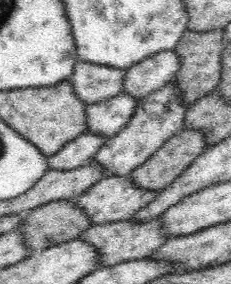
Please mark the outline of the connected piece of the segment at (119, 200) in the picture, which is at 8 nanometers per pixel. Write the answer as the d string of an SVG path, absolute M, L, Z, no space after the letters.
M107 175L102 181L98 181L96 185L92 185L86 193L82 193L74 204L82 208L90 216L92 225L107 224L124 220L131 221L132 217L140 209L144 209L144 207L152 203L157 195L158 192L156 190L142 189L136 186L134 180L132 180L132 176Z

